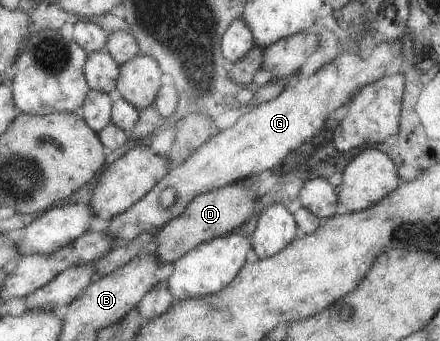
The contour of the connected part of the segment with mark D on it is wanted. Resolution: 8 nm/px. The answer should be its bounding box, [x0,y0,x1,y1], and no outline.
[150,178,259,266]

